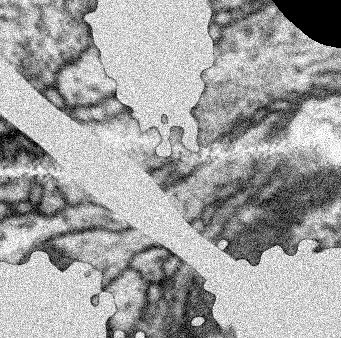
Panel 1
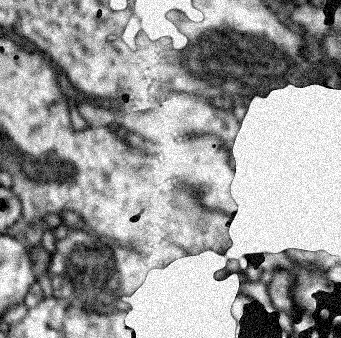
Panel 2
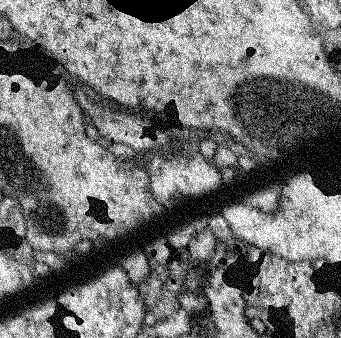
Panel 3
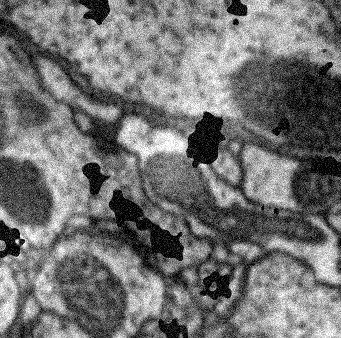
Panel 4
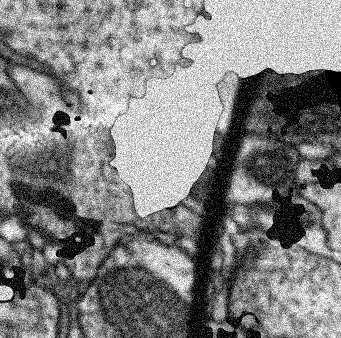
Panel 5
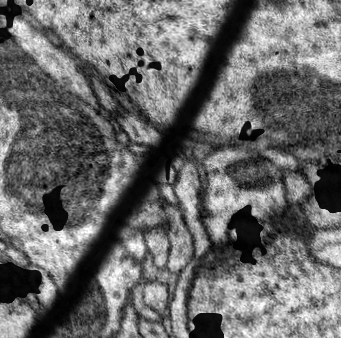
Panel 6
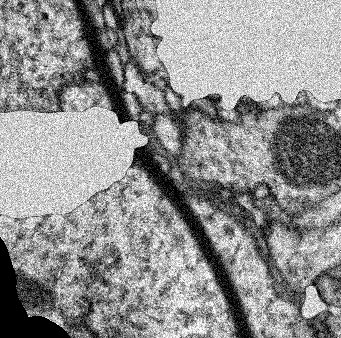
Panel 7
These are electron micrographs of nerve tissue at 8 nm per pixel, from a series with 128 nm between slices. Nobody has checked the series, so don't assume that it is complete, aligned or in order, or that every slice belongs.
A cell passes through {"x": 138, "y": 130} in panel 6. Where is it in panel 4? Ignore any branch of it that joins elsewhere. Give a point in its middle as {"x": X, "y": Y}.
{"x": 178, "y": 179}

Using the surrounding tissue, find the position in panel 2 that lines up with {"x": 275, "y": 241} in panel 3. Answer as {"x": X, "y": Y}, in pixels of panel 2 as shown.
{"x": 293, "y": 253}

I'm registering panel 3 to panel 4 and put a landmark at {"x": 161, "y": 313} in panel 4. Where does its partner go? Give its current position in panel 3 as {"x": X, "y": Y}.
{"x": 151, "y": 287}

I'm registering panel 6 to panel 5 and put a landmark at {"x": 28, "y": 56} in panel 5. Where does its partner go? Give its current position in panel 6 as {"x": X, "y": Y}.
{"x": 53, "y": 40}

